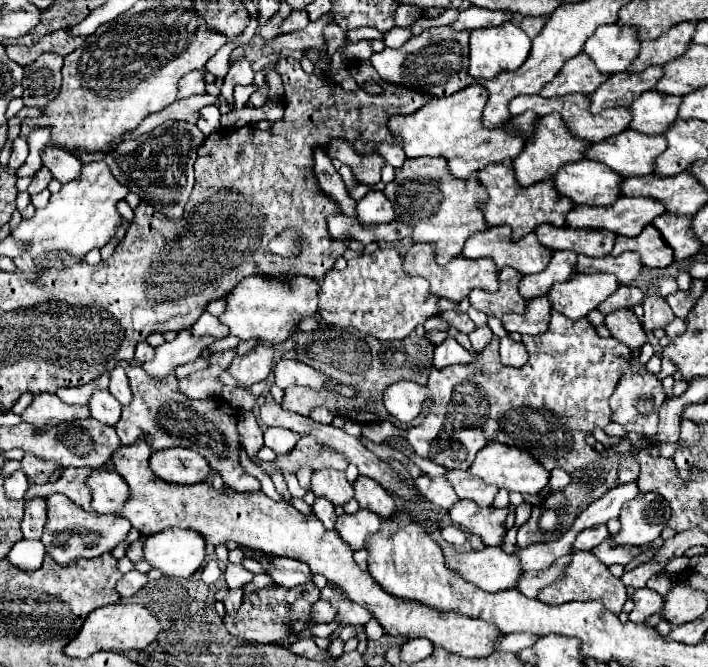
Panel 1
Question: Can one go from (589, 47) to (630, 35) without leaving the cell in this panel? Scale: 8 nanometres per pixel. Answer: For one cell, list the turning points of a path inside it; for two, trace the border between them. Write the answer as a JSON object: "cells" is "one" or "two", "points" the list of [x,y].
{"cells":"one","points":[[613,44]]}

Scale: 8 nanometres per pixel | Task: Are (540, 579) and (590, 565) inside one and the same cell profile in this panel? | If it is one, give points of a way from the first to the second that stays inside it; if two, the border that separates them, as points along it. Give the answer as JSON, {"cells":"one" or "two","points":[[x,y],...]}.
{"cells":"two","points":[[536,599],[538,592],[541,592],[547,585],[553,584],[562,575],[563,569],[566,567],[566,564],[570,563],[571,555]]}

